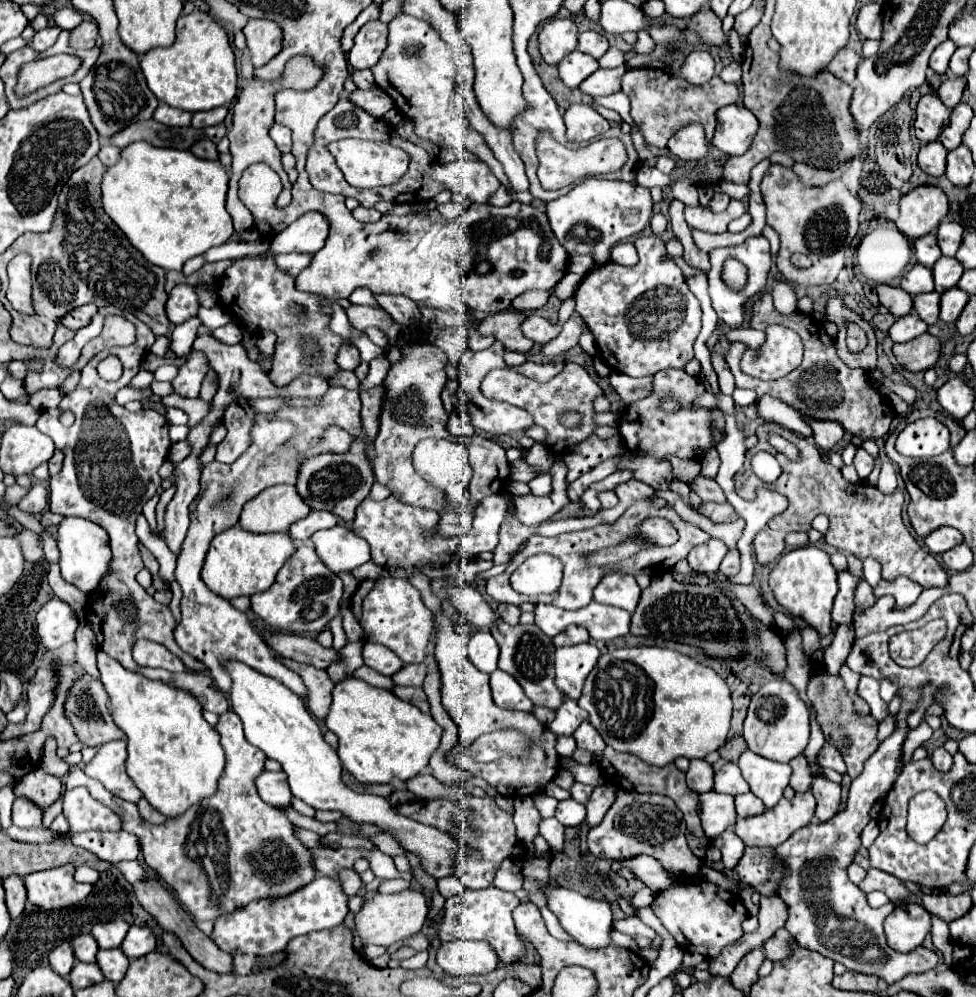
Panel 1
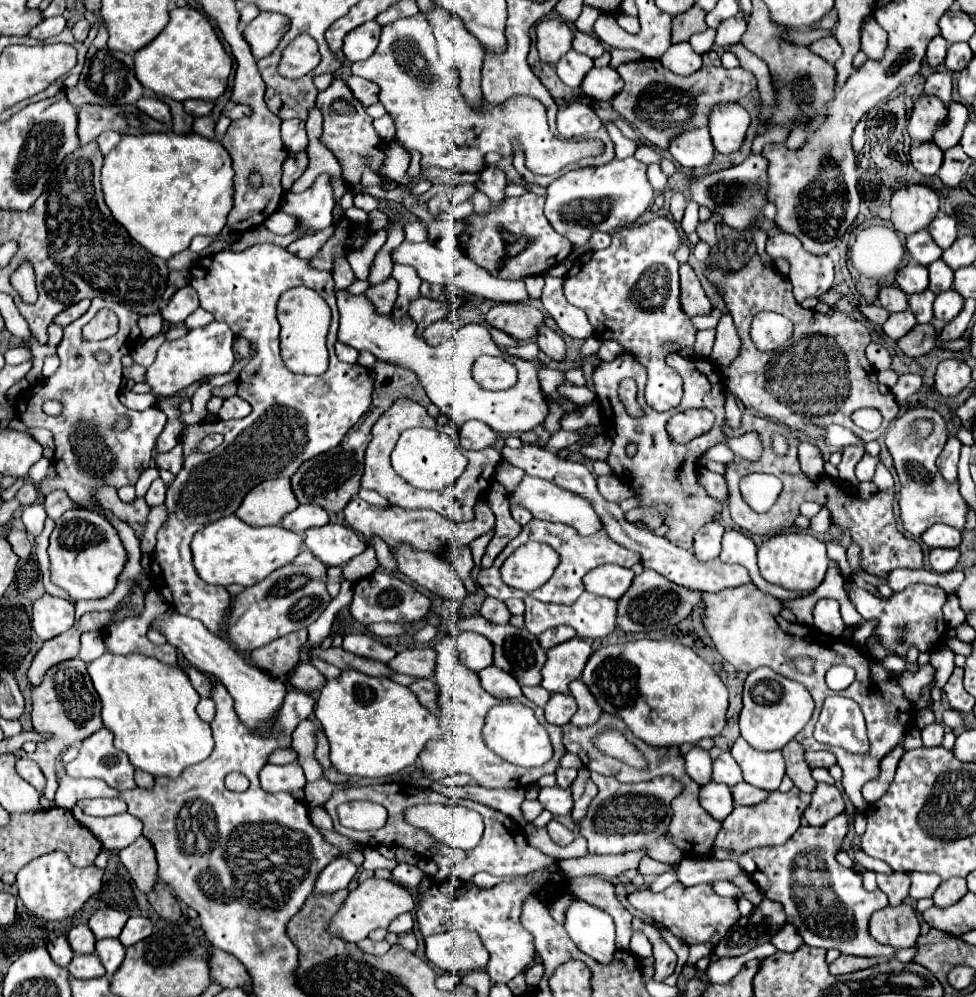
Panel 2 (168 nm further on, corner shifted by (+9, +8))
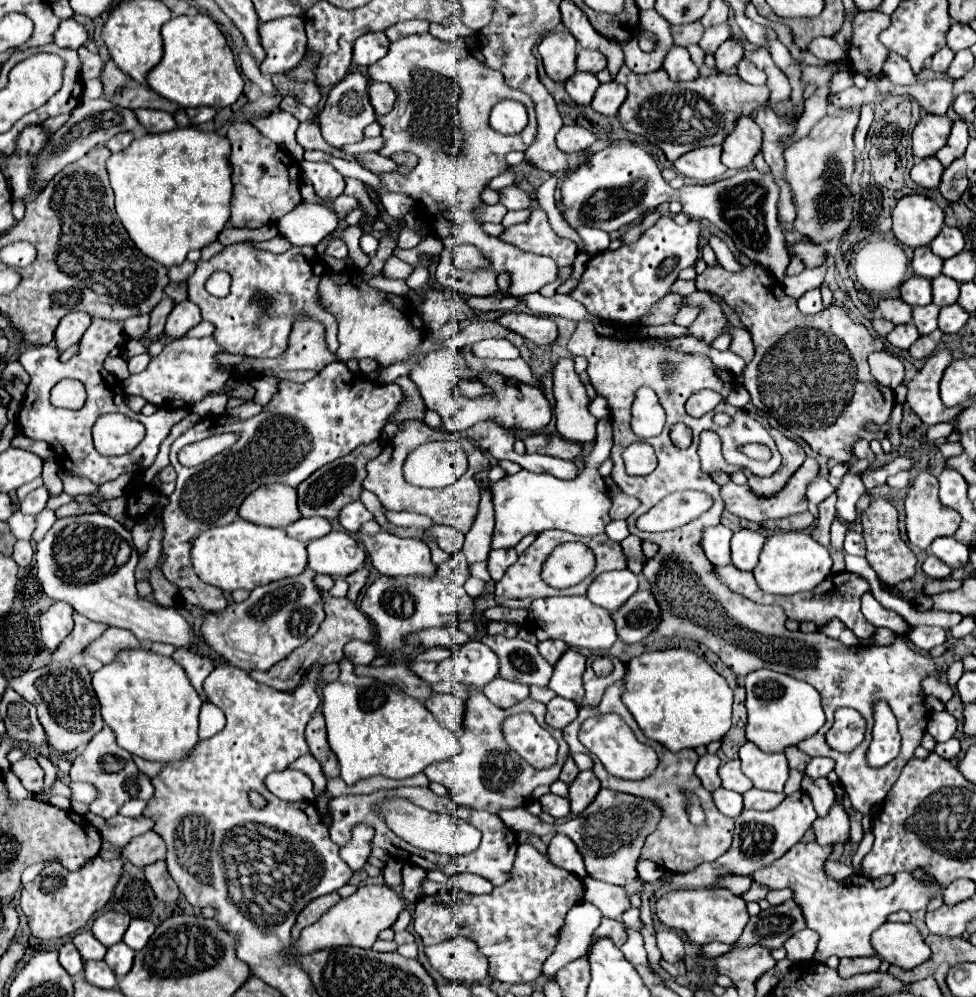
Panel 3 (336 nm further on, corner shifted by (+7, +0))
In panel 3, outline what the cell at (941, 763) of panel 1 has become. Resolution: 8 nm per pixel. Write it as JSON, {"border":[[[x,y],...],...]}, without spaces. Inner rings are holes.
{"border":[[[944,710],[944,712],[936,712],[936,714],[930,714],[930,720],[928,720],[928,732],[932,734],[932,738],[936,740],[936,744],[940,742],[946,742],[954,736],[956,732],[956,720]]]}

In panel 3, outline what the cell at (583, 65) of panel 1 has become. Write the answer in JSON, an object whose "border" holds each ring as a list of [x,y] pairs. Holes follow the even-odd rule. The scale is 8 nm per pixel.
{"border":[[[578,72],[574,76],[570,76],[570,80],[564,82],[564,88],[566,92],[570,94],[570,98],[576,102],[576,104],[590,104],[592,102],[592,96],[598,88],[598,78],[596,74],[590,74],[590,72]]]}

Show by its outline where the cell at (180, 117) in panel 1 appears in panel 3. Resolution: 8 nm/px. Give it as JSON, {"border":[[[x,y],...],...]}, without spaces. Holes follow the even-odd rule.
{"border":[[[136,110],[136,116],[140,120],[140,124],[144,126],[146,132],[158,134],[158,132],[170,132],[176,128],[176,122],[172,118],[172,114],[162,112],[162,110]]]}

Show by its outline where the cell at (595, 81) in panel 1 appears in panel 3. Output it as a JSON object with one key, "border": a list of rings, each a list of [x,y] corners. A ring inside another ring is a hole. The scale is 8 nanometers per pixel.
{"border":[[[612,80],[612,82],[598,86],[590,106],[604,116],[614,116],[614,114],[618,114],[618,108],[622,106],[624,98],[626,98],[626,88],[622,84],[618,84],[616,80]]]}

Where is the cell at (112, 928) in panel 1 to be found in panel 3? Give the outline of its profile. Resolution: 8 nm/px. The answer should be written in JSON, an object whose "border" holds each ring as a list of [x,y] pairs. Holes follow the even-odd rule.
{"border":[[[106,912],[106,914],[102,914],[102,916],[98,916],[94,920],[92,934],[108,948],[108,946],[114,946],[114,944],[118,944],[122,940],[128,924],[130,924],[130,916],[128,914]]]}

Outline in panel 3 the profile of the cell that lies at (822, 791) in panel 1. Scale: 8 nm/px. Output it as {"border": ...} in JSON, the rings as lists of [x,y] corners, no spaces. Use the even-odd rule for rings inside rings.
{"border":[[[834,802],[834,806],[830,808],[830,812],[824,818],[816,818],[814,822],[814,836],[816,842],[826,846],[826,844],[846,844],[848,842],[848,832],[850,832],[850,822],[848,822],[848,814],[844,810],[842,804]]]}

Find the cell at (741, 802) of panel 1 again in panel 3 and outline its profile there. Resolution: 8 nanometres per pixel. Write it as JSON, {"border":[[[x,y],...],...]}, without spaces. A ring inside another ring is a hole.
{"border":[[[752,788],[752,790],[744,792],[742,796],[744,796],[744,808],[752,808],[752,810],[772,810],[786,798],[784,794],[766,792],[766,790],[758,790],[758,788]]]}

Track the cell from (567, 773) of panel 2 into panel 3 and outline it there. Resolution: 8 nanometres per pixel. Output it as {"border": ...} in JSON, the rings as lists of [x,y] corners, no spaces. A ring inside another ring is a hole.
{"border":[[[570,756],[570,758],[566,760],[566,764],[564,764],[564,768],[562,768],[562,772],[560,772],[558,780],[566,782],[566,784],[572,784],[572,782],[576,780],[576,776],[578,776],[578,768],[576,768],[576,764],[574,764],[572,756]]]}

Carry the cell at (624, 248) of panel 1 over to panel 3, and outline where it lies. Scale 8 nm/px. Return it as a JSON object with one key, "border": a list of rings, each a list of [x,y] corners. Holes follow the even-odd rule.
{"border":[[[582,226],[582,228],[578,228],[578,236],[584,242],[584,252],[590,254],[590,256],[594,256],[598,252],[604,252],[610,244],[608,232],[602,232],[602,230],[596,230],[596,228]]]}

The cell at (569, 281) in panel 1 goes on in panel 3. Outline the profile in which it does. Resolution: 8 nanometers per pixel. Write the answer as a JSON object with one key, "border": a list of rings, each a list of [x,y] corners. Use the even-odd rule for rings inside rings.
{"border":[[[480,340],[474,344],[474,354],[478,358],[500,358],[500,360],[508,360],[508,358],[514,358],[514,356],[520,356],[518,348],[514,348],[508,340]]]}

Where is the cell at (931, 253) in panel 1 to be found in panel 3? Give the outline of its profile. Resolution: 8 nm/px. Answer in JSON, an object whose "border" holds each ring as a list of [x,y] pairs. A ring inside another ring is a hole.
{"border":[[[920,246],[914,250],[914,258],[912,258],[912,268],[918,276],[924,278],[936,278],[942,272],[942,264],[944,260],[940,256],[936,256],[930,246]]]}

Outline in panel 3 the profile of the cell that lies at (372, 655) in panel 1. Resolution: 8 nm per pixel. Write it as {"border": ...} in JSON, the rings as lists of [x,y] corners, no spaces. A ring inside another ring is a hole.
{"border":[[[354,640],[354,642],[348,642],[344,646],[344,656],[352,664],[370,664],[376,658],[376,654],[378,654],[376,646],[368,644],[368,642],[362,642],[362,640]]]}

